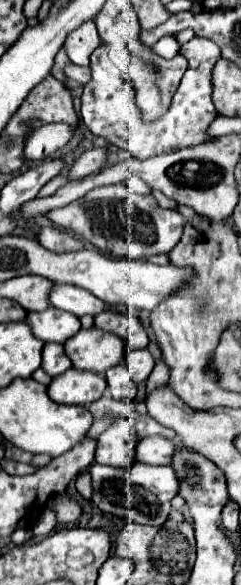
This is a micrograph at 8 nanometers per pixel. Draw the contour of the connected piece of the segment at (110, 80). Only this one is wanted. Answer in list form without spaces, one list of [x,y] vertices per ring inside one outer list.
[[[195,36],[193,40],[181,44],[179,54],[183,54],[189,60],[189,68],[173,96],[169,112],[155,120],[151,126],[141,122],[141,114],[135,104],[133,84],[131,80],[125,78],[126,70],[122,66],[126,66],[128,62],[119,62],[112,51],[107,53],[108,48],[109,46],[101,44],[91,54],[90,68],[93,70],[93,78],[85,84],[81,96],[81,120],[95,136],[101,136],[111,144],[129,150],[135,158],[141,160],[215,140],[213,136],[209,136],[209,126],[215,120],[215,106],[211,100],[213,94],[211,78],[215,64],[221,60],[221,50],[215,42]]]

